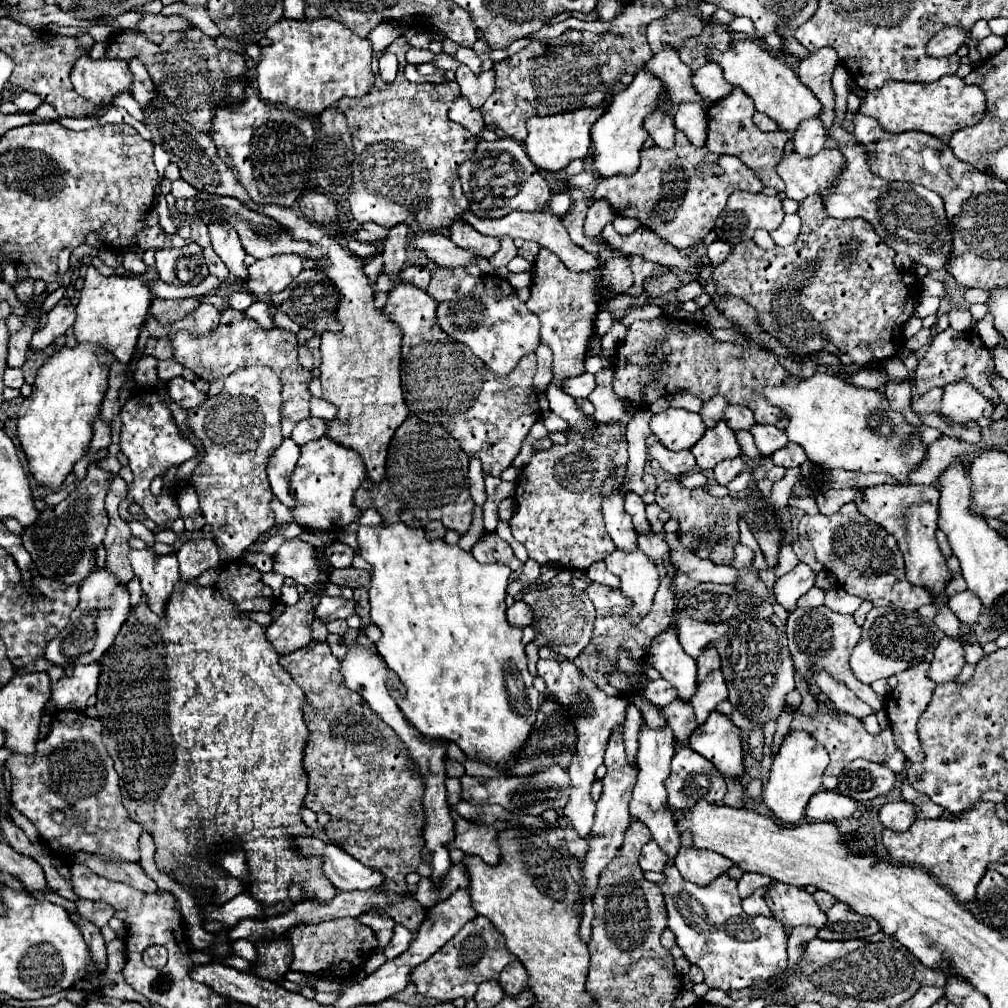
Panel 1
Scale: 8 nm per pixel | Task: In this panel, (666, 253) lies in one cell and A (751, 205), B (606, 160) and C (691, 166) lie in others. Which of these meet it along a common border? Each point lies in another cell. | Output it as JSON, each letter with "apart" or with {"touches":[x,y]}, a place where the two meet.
{"A":"apart","B":"apart","C":{"touches":[660,237]}}

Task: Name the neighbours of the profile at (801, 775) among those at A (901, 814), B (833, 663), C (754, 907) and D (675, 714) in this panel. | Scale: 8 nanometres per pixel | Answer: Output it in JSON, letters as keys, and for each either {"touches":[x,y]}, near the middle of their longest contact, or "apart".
{"A":"apart","B":"apart","C":"apart","D":"apart"}

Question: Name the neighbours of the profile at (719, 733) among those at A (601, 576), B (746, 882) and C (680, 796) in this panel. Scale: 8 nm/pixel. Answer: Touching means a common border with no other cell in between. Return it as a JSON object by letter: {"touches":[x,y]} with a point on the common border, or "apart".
{"A":"apart","B":"apart","C":{"touches":[707,760]}}

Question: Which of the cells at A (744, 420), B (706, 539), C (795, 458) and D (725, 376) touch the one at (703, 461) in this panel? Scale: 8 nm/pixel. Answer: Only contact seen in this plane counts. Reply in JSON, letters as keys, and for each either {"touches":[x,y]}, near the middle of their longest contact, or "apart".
{"A":{"touches":[728,426]},"B":"apart","C":"apart","D":"apart"}

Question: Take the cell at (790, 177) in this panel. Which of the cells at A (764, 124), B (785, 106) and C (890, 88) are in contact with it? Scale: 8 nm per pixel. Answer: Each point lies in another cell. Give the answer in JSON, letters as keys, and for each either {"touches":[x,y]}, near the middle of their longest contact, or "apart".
{"A":"apart","B":"apart","C":"apart"}

